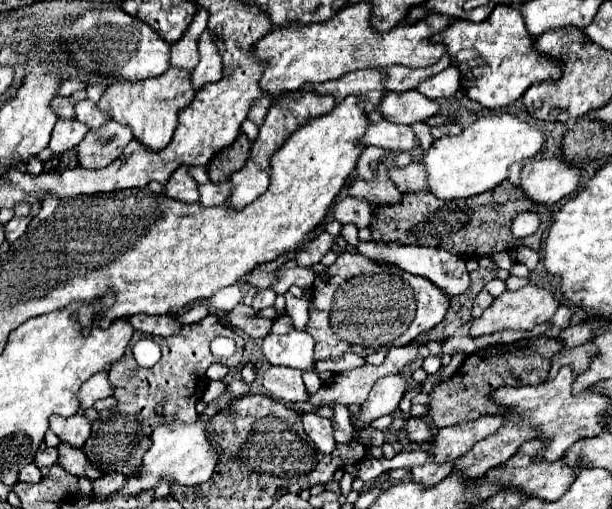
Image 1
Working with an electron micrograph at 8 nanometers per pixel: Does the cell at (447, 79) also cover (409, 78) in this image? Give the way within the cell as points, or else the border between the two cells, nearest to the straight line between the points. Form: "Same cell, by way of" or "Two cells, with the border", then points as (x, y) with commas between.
Two cells, with the border (416, 89), (422, 82), (424, 82), (424, 80), (428, 80), (428, 78), (435, 76), (436, 74), (438, 74), (438, 72), (448, 69), (451, 65)

